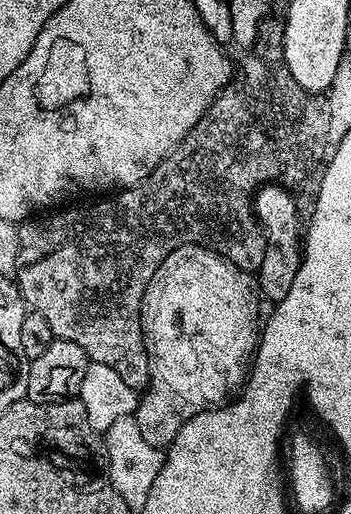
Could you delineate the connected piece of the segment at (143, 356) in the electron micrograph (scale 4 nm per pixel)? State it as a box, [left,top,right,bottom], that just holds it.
[16,66,332,392]

